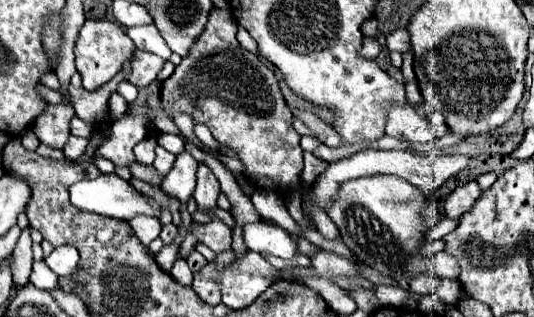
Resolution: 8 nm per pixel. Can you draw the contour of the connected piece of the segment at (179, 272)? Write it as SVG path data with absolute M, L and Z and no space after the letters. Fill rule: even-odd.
M175 260L175 266L171 268L169 274L171 274L175 280L179 280L181 286L191 286L191 282L193 282L193 272L189 270L189 266L187 266L185 260Z

